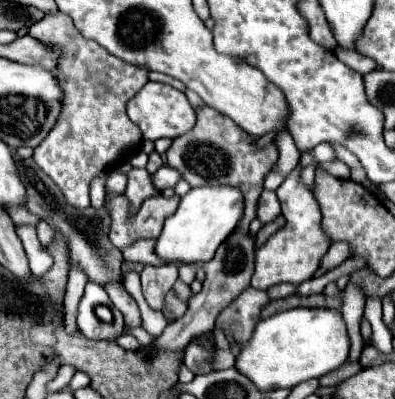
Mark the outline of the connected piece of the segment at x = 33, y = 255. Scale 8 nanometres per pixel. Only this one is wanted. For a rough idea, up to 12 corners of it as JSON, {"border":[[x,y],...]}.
{"border":[[19,226],[33,276],[53,266],[53,256],[37,240],[33,226]]}

